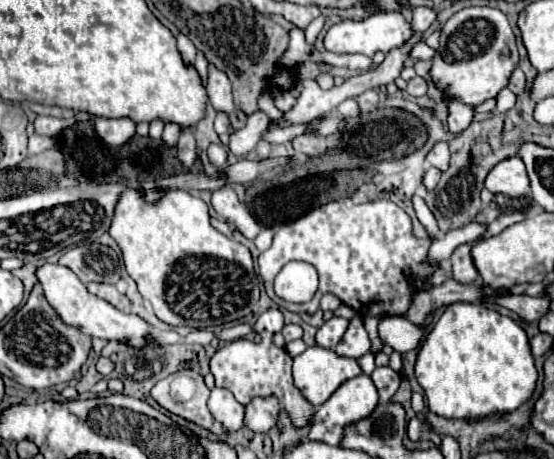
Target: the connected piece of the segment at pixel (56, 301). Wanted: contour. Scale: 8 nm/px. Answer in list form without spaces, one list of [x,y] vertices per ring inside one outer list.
[[[46,263],[36,269],[36,279],[40,281],[40,285],[44,289],[46,301],[54,307],[54,311],[60,315],[60,319],[66,325],[72,325],[90,337],[100,337],[100,339],[108,339],[108,341],[112,341],[112,339],[120,341],[120,339],[128,337],[132,347],[146,345],[144,335],[150,331],[148,323],[144,319],[140,319],[138,315],[122,313],[116,307],[112,307],[110,303],[106,303],[104,299],[88,293],[88,289],[82,285],[82,281],[68,267]]]

